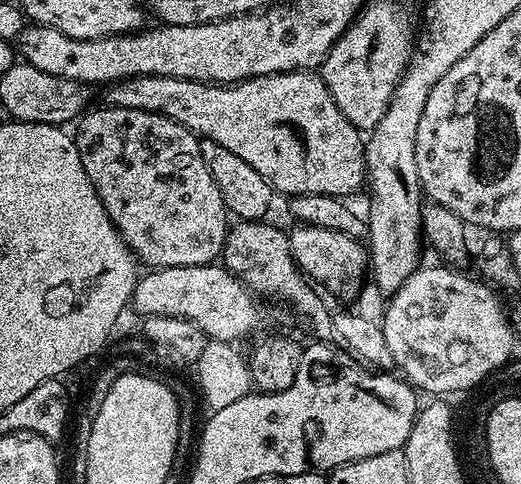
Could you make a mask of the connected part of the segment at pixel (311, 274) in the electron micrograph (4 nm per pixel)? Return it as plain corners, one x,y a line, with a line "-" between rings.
302,223
293,228
293,231
287,232
290,253
305,276
321,288
329,287
336,295
354,294
356,282
363,275
365,278
370,267
370,255
365,244
360,239
351,239
346,233
334,229
322,229
318,225

